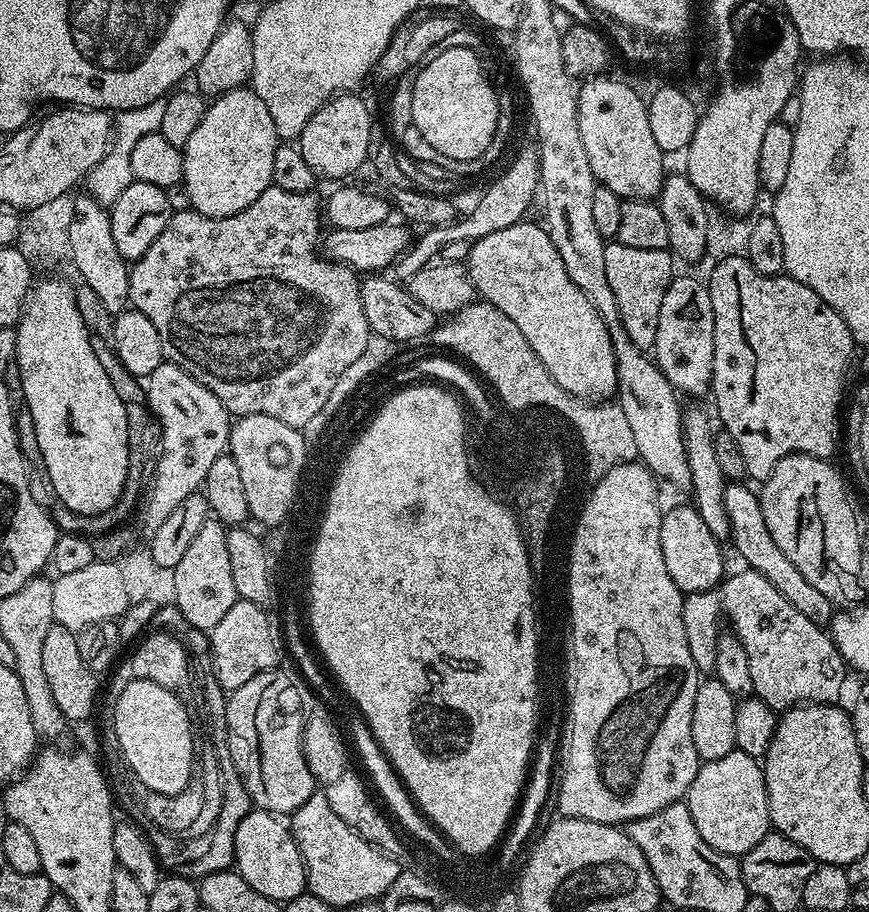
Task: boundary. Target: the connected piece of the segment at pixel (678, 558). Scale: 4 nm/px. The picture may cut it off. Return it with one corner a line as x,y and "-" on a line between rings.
688,502
680,504
663,513
660,517
660,537
662,538
662,558
666,558
666,570
674,578
674,586
685,594
690,592
708,592
725,579
724,556
720,553
721,541
710,534
702,514

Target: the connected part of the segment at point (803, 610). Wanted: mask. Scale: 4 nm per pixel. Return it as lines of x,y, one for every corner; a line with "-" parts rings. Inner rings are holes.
728,482
724,486
726,518
730,518
730,544
736,547
737,554
748,563
745,565
751,571
762,574
762,578
766,578
766,582
770,582
770,586
774,586
774,590
778,590
782,598
786,598
786,602
790,602
790,606
798,610
798,614
810,618
810,622
815,624
831,625
834,605
830,598
826,598
826,594
821,594
814,586
810,586
810,582
802,578
794,562
790,562
790,558
782,554
778,542
774,542
774,534
770,534
770,526
766,526
766,518
762,518
759,495
755,491
751,492
746,485
744,482

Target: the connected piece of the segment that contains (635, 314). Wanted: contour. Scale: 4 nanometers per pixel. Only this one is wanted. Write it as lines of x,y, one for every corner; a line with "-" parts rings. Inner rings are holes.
615,242
605,243
604,249
606,279
610,281
610,290
614,290
622,326
626,326
626,334
630,334
630,342
634,342
634,346
652,350
657,337
663,295
674,277
673,253
668,250
634,250
634,246
622,246

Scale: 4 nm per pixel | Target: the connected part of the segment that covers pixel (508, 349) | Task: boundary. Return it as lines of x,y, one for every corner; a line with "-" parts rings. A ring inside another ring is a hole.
473,302
451,313
443,322
437,323
430,340
437,344
437,349
468,356
469,362
478,365
478,370
484,371
486,378
491,378
492,385
500,388
500,395
508,399
508,404
552,404
556,408
563,408
583,432
591,465
596,470
604,469
605,465
615,463
616,460
627,464
637,459
634,433
626,423
626,414
622,414
619,403
600,402
597,408
584,408
588,406
563,392
555,384
554,378
546,375
540,359
534,350
530,350
530,342
522,338
522,330
518,330
512,320
505,320
502,310
494,305

